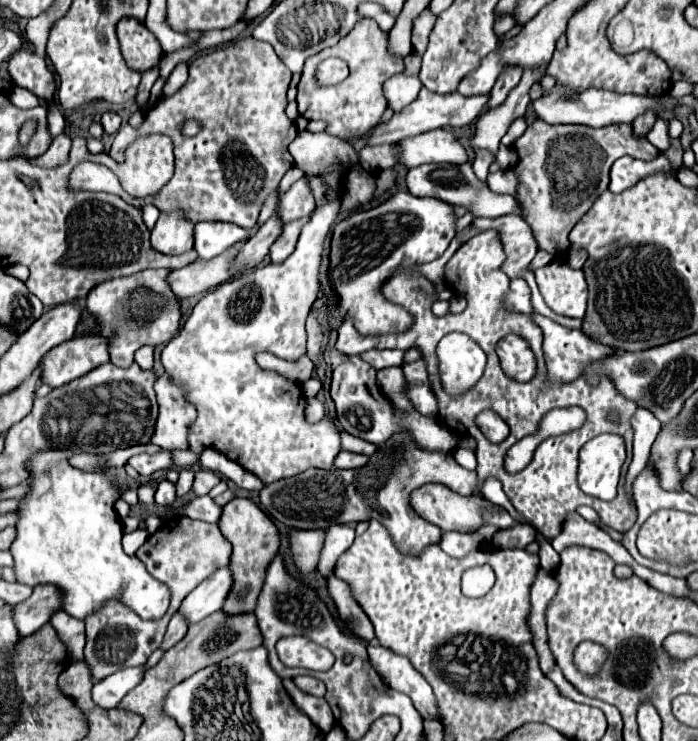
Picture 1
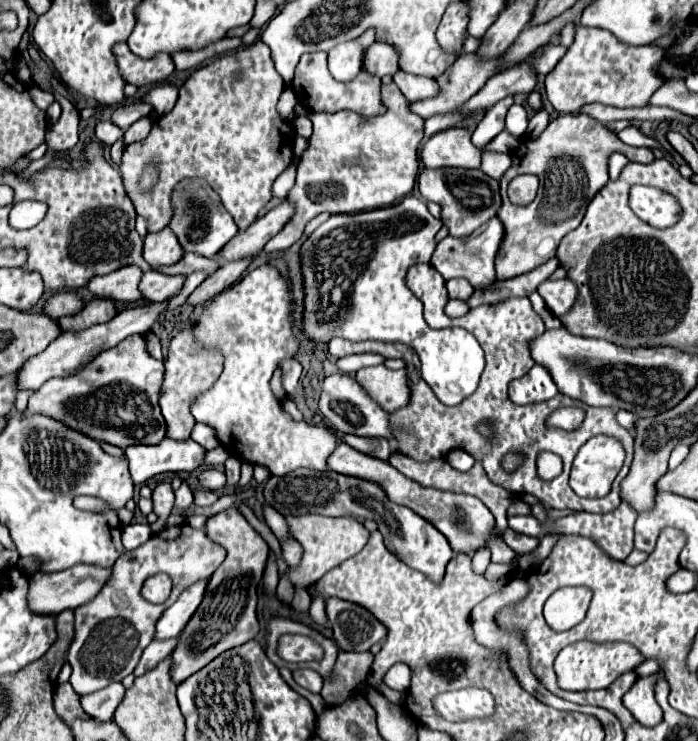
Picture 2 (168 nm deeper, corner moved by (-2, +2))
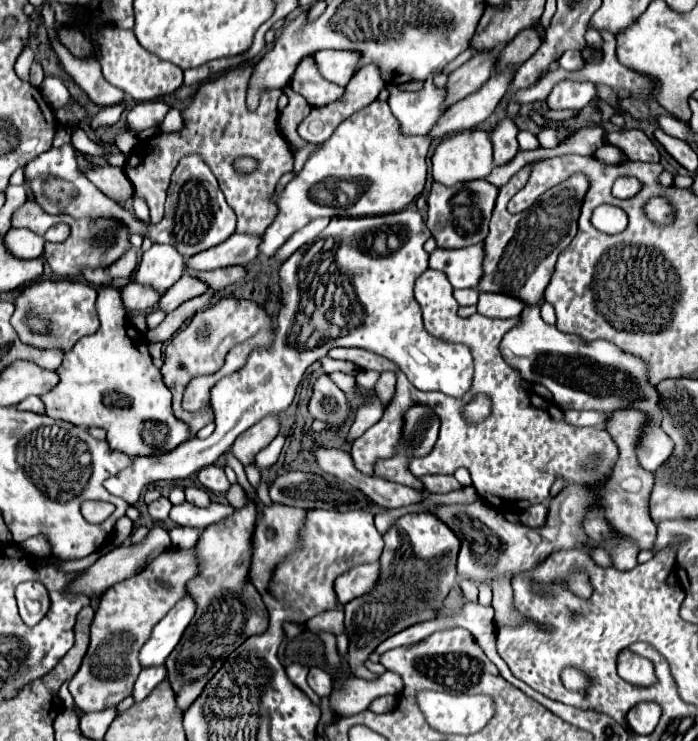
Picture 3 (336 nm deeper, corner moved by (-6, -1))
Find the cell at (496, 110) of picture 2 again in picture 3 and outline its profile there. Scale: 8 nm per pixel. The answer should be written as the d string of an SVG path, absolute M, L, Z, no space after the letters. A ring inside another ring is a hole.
M504 119L496 123L496 127L488 133L494 147L494 165L504 165L518 153L518 132L512 120Z

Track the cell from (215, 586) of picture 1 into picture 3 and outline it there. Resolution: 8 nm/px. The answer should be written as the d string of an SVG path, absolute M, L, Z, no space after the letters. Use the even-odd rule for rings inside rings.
M186 595L166 613L166 617L152 631L146 645L140 649L140 665L142 667L164 665L166 657L172 653L172 649L180 641L180 635L192 621L194 611L196 611L196 603L190 595Z

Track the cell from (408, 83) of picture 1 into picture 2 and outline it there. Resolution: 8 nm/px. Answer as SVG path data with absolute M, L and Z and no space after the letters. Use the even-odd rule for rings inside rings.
M392 82L382 86L382 104L386 112L374 118L362 118L354 112L312 112L298 104L298 116L308 116L314 124L314 134L308 138L308 148L298 162L298 176L288 200L294 204L294 216L288 224L264 246L264 252L280 252L302 238L304 226L320 212L356 214L376 208L386 208L414 190L418 176L418 146L424 136L424 120L408 112L408 100Z

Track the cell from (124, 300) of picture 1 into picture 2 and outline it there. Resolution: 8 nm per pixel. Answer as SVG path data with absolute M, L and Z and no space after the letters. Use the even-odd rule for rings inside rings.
M136 264L124 266L106 276L94 276L88 282L88 290L98 298L128 300L128 304L146 304L138 292L142 270Z

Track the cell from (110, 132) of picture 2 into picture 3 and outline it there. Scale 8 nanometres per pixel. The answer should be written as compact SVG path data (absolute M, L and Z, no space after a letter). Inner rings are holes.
M124 129L122 133L116 135L116 147L118 147L124 155L128 155L128 153L136 147L136 143L138 143L138 139L136 139L128 129Z

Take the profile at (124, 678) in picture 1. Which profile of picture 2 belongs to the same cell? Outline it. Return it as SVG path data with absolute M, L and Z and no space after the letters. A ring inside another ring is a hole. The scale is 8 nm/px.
M110 684L104 690L92 692L88 696L82 696L82 708L88 716L92 716L98 722L108 722L112 720L114 710L124 698L124 686L122 684Z

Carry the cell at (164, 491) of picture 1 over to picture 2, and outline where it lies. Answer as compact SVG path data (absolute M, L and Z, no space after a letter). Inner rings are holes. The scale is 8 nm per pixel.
M162 482L154 488L152 492L152 502L154 502L154 514L158 516L158 522L152 524L156 530L160 530L166 522L166 518L170 516L172 512L172 506L174 506L174 492L170 488L170 484Z

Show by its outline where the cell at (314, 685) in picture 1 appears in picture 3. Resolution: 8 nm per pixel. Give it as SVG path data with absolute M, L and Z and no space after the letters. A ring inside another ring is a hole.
M312 667L308 673L308 685L320 695L328 697L332 693L332 675L320 667Z

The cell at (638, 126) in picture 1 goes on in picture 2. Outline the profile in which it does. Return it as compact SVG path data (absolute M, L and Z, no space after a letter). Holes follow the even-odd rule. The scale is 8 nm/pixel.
M628 126L628 128L620 130L618 138L620 138L624 144L628 144L628 146L648 146L648 148L663 149L659 142L652 140L652 138L646 136L646 134L642 134L642 132L640 132L638 128L634 128L634 126Z

